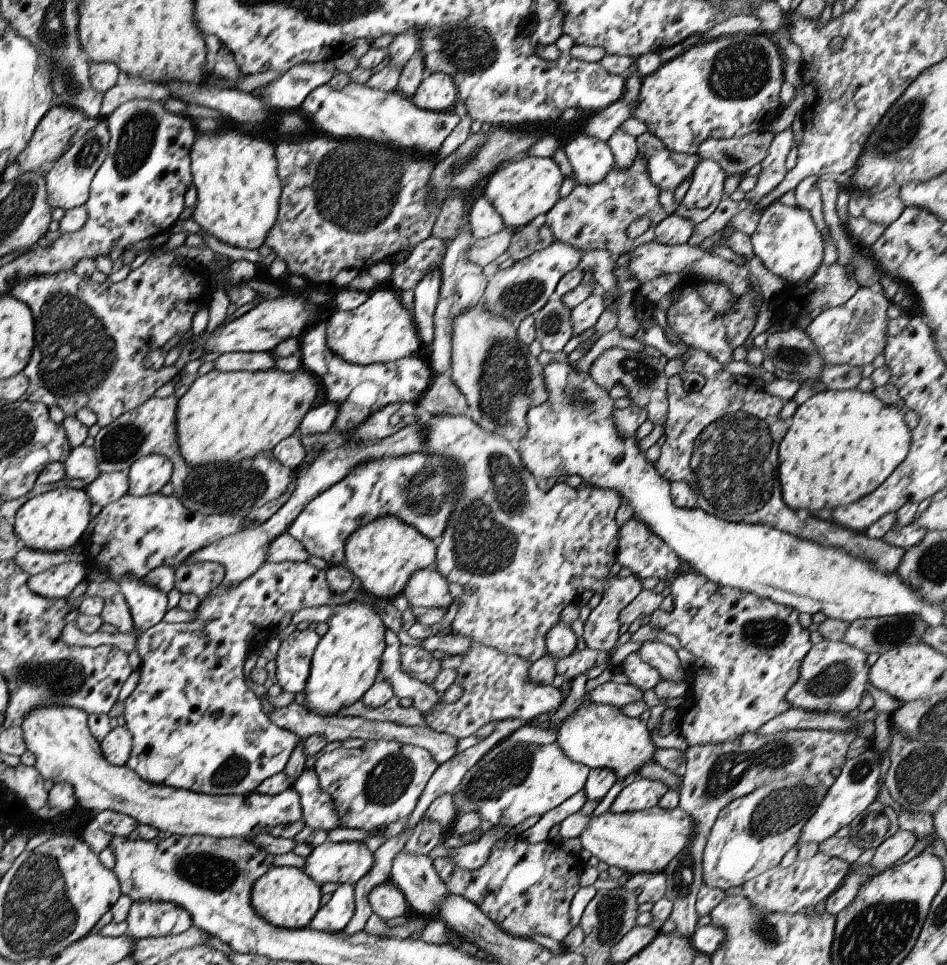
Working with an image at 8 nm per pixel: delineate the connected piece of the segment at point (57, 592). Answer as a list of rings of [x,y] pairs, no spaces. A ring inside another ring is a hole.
[[[70,560],[54,566],[53,569],[29,576],[27,583],[34,594],[49,599],[68,599],[72,590],[83,582],[87,575],[83,562]]]

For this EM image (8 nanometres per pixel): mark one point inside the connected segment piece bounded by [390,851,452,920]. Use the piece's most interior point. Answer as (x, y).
(415, 876)

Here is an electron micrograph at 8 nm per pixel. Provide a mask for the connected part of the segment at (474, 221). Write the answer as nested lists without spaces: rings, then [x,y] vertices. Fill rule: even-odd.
[[[485,196],[471,202],[468,222],[474,240],[488,238],[505,227],[502,217]]]

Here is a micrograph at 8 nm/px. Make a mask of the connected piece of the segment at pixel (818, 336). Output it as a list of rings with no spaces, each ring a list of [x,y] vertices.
[[[874,283],[869,288],[859,289],[842,306],[823,310],[805,328],[812,338],[816,352],[822,356],[825,366],[850,365],[862,367],[882,354],[886,346],[886,328],[888,328],[888,307],[892,301],[885,296],[885,291]]]

